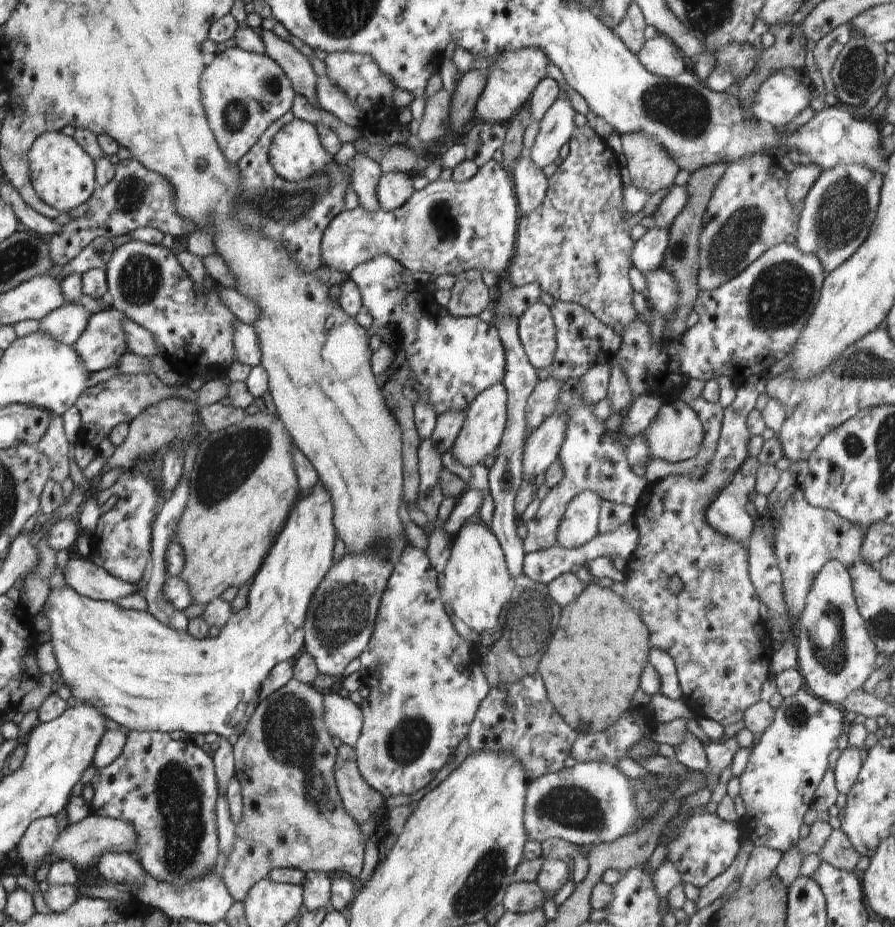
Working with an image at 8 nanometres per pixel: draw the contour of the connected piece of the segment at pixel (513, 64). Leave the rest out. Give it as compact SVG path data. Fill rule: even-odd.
M536 47L515 51L506 50L492 58L496 60L489 65L484 90L475 106L474 120L507 125L521 106L528 102L536 85L547 76L546 66L549 58Z

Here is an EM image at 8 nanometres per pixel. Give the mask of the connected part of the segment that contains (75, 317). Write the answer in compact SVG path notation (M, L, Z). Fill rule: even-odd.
M66 303L39 320L39 329L58 343L73 346L87 327L90 313L78 303Z

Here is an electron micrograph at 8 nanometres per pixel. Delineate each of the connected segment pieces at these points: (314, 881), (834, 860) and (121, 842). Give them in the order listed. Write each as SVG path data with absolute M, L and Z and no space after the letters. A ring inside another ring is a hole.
M308 871L303 884L303 910L331 909L331 878L324 871Z
M840 828L832 829L818 856L822 861L831 864L838 870L857 872L856 863L860 855L857 853L857 850L854 850L850 839Z
M88 813L87 817L76 824L68 826L59 833L54 841L50 855L54 858L69 860L74 866L80 866L81 876L88 874L90 866L96 866L100 858L106 853L130 853L132 856L137 850L137 831L132 824L112 817L102 817Z

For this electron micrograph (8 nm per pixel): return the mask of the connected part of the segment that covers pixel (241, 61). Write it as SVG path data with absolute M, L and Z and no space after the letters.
M220 47L212 63L203 70L199 85L206 118L229 165L236 165L256 144L268 126L291 110L294 97L297 95L277 62L265 54L248 52L238 47Z

